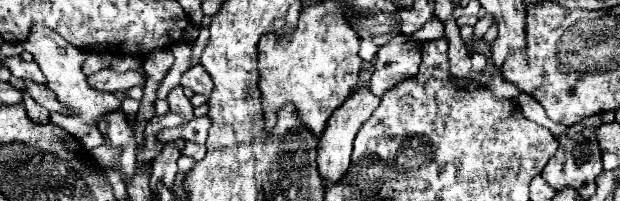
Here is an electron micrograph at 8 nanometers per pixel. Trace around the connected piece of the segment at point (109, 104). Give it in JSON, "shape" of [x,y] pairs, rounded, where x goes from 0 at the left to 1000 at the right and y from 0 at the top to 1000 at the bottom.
{"shape":[[[55,119],[48,139],[48,179],[45,199],[39,209],[39,249],[45,249],[55,299],[61,308],[65,348],[71,358],[74,378],[74,428],[94,478],[94,498],[100,517],[106,517],[110,537],[119,547],[119,577],[132,607],[148,607],[181,547],[190,547],[194,537],[194,507],[184,468],[174,468],[174,458],[158,458],[158,448],[148,448],[139,408],[139,378],[132,358],[132,318],[139,308],[142,289],[142,259],[116,229],[113,209],[106,209],[100,179],[94,179],[94,159],[68,129],[68,119]]]}

